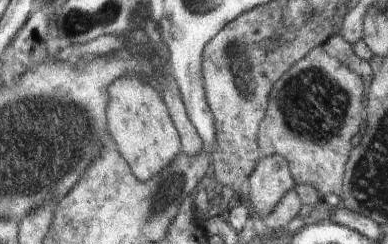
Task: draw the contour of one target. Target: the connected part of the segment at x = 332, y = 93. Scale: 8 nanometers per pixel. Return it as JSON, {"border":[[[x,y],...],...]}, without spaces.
{"border":[[[323,46],[314,47],[305,58],[294,63],[281,78],[270,93],[269,109],[262,119],[258,129],[258,144],[263,157],[269,154],[279,154],[289,163],[290,174],[297,183],[309,184],[320,191],[324,197],[335,193],[342,197],[346,163],[351,154],[351,139],[361,129],[361,105],[363,99],[363,78],[353,73],[347,65],[337,58],[329,56]]]}

